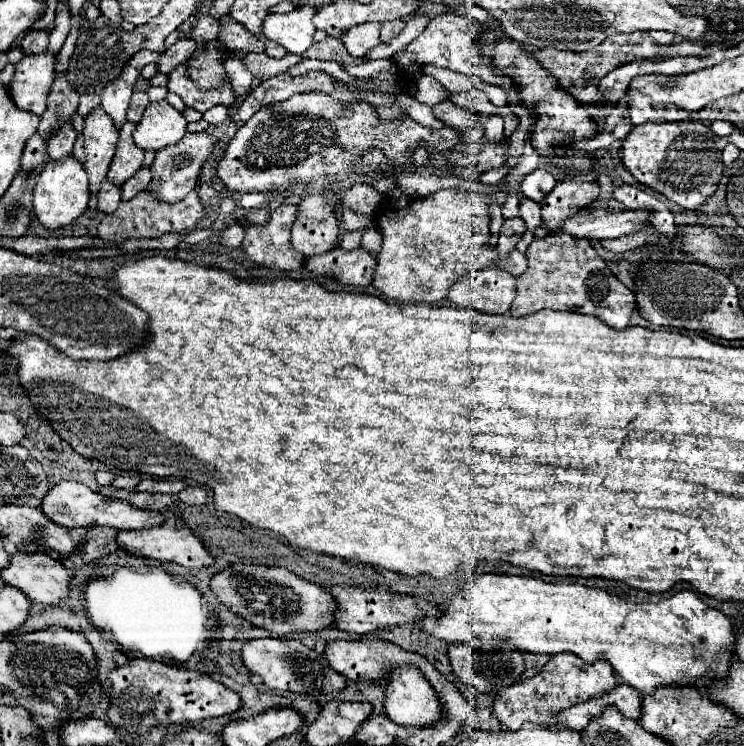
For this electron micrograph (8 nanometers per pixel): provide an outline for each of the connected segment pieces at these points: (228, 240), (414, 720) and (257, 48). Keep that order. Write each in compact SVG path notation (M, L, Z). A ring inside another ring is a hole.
M232 224L226 230L222 230L220 244L228 248L238 248L242 244L242 238L244 238L244 228L240 224Z
M400 666L400 670L394 670L386 678L386 714L392 722L400 726L428 728L444 718L444 708L438 700L436 690L416 666Z
M228 16L220 18L218 40L230 52L238 52L238 54L266 52L266 44L262 40L258 40L254 34L250 34L246 28L242 28L238 22L234 22L234 18L228 18Z

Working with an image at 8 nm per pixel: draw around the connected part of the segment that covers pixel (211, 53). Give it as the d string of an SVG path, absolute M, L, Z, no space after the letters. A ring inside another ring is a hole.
M204 42L198 44L192 58L188 60L190 68L188 74L190 78L194 78L194 84L200 90L214 90L224 82L224 66L222 66L222 46L216 44L212 46L212 42Z

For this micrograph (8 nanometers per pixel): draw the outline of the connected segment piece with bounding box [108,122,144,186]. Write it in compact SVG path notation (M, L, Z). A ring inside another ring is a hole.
M126 122L120 130L116 154L114 154L114 160L108 170L108 182L116 184L116 186L122 186L126 180L130 180L142 168L144 152L138 150L138 146L134 146L134 140L132 140L134 128L136 126L132 122Z

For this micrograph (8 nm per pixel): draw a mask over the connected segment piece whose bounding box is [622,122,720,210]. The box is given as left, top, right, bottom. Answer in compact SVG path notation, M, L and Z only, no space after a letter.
M666 122L662 126L654 126L654 124L636 126L626 136L626 140L624 140L624 146L622 146L622 162L628 168L628 172L640 184L652 188L654 192L660 192L662 196L666 196L668 200L676 202L682 208L694 206L694 210L698 210L716 192L716 188L718 188L720 182L686 182L686 178L682 178L682 182L674 182L674 170L678 170L678 166L682 166L682 162L686 162L686 156L700 156L706 148L710 148L710 146L686 146L686 142L714 142L714 138L710 138L710 128L704 126L702 122Z

